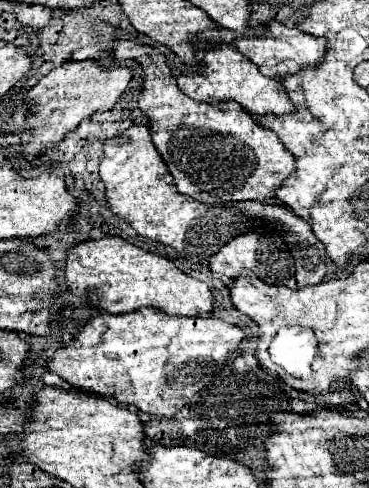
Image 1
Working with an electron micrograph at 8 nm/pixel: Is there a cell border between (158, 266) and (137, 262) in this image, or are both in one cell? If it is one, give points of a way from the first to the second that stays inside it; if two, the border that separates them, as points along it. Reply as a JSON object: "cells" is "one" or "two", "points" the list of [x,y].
{"cells":"one","points":[[147,258]]}

